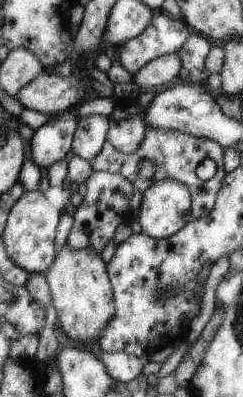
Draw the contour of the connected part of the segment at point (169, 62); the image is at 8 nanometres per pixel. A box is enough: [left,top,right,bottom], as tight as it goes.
[133,53,180,88]

